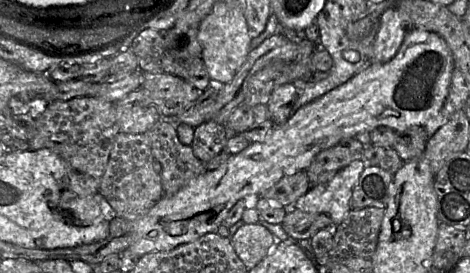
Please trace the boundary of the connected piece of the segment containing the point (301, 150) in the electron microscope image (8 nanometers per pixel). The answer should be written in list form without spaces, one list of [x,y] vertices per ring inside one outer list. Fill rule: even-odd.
[[[413,29],[390,61],[371,61],[346,83],[307,103],[285,123],[276,125],[264,140],[251,143],[220,167],[193,178],[174,195],[163,196],[145,215],[131,220],[127,250],[142,257],[217,232],[238,200],[260,196],[284,176],[306,171],[316,155],[342,139],[377,127],[402,132],[413,126],[424,126],[443,107],[454,68],[450,50],[440,36]]]

